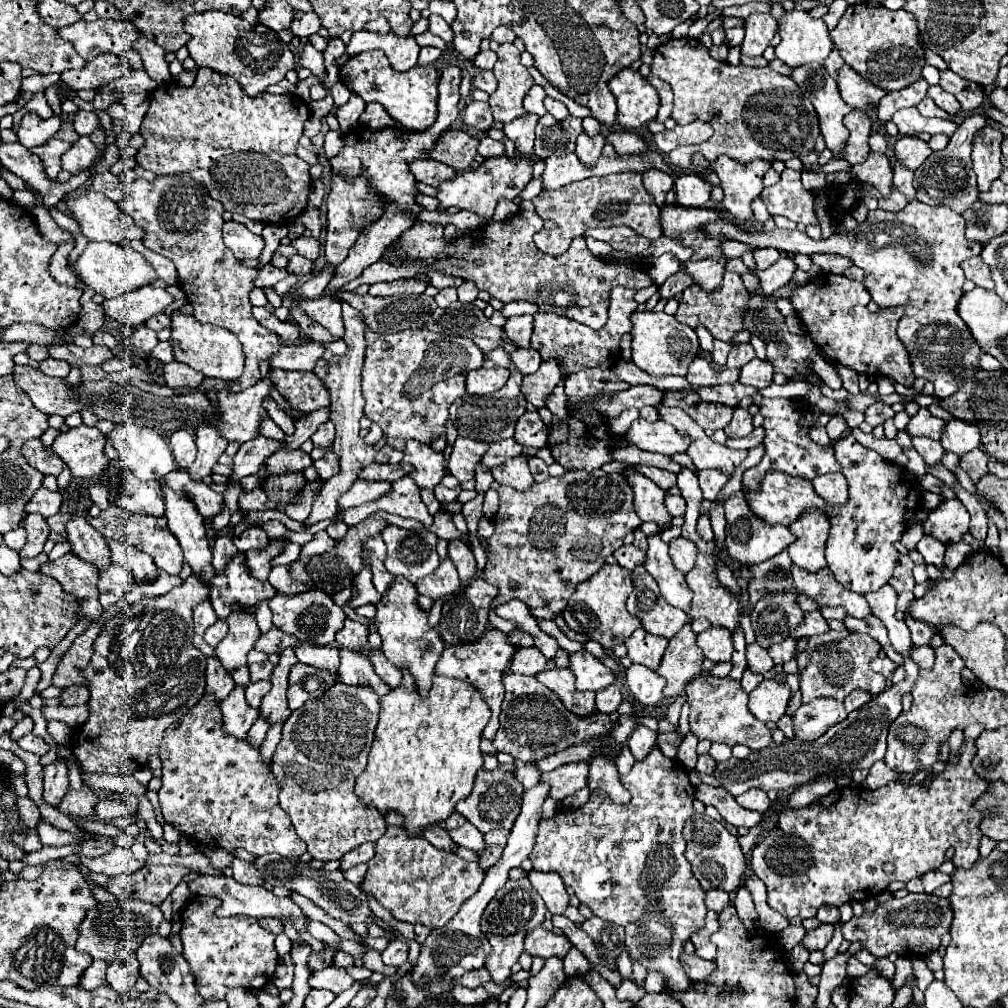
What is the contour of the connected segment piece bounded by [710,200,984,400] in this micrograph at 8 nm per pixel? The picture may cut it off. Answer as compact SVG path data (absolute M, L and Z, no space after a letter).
M912 200L904 210L898 212L890 212L890 210L882 210L876 208L872 212L868 212L866 220L862 224L858 224L854 230L850 230L848 234L836 232L830 238L820 238L820 240L812 240L806 232L796 230L774 230L774 232L744 232L738 226L734 226L732 222L724 222L722 226L718 226L718 222L714 222L714 226L710 226L710 232L714 230L722 230L722 234L726 234L728 240L740 240L758 248L776 248L782 250L786 254L816 254L816 252L828 252L828 254L842 254L852 258L852 262L856 266L860 266L864 270L864 282L866 288L872 294L872 300L880 306L880 308L890 308L890 306L904 306L904 316L898 322L898 338L900 342L906 346L908 354L910 354L910 362L912 362L912 370L914 376L922 376L928 382L934 384L934 394L942 400L952 396L958 386L970 378L976 376L976 372L980 370L980 356L984 354L984 350L980 348L978 342L974 342L974 336L970 332L970 328L962 322L962 318L958 316L958 302L964 294L962 284L964 284L964 274L960 268L960 262L966 260L968 256L978 256L982 252L982 244L974 242L974 240L966 240L964 230L966 230L966 220L960 214L954 214L954 210L950 210L948 206L928 206L922 204L920 200Z

